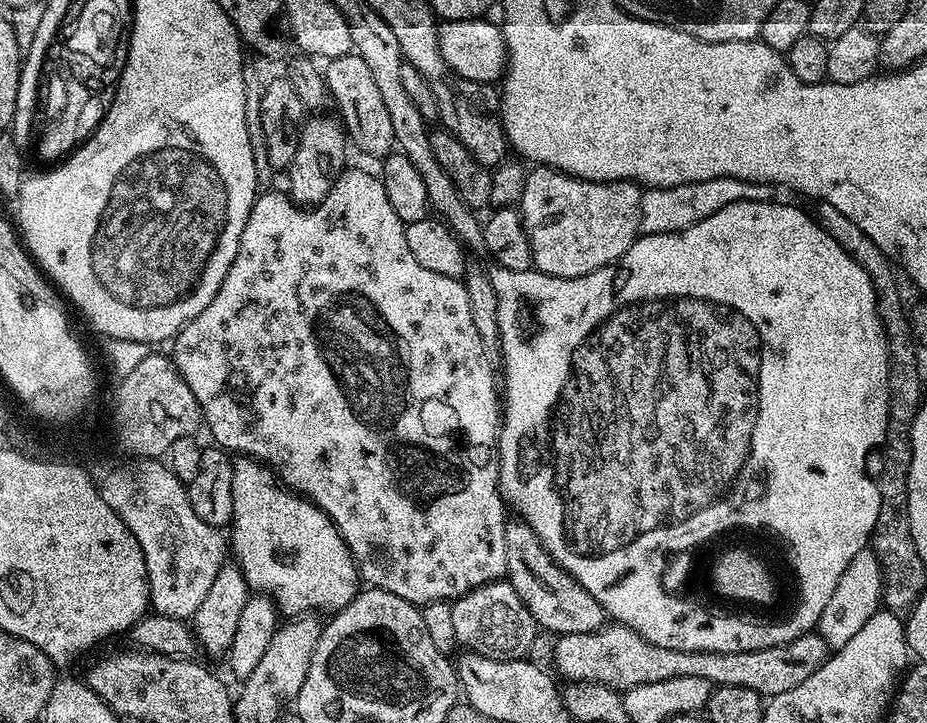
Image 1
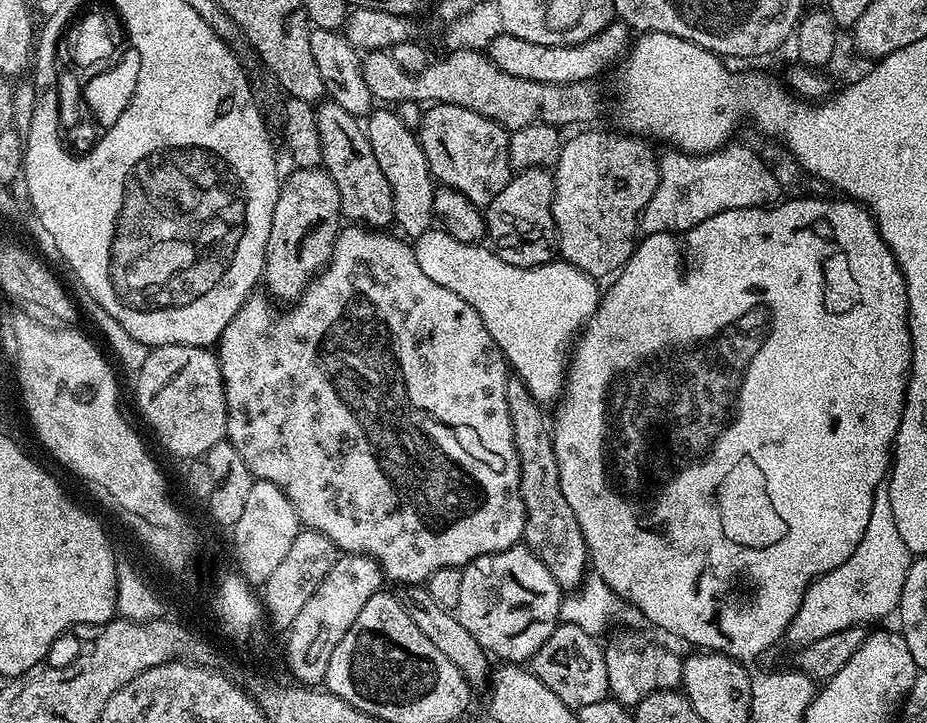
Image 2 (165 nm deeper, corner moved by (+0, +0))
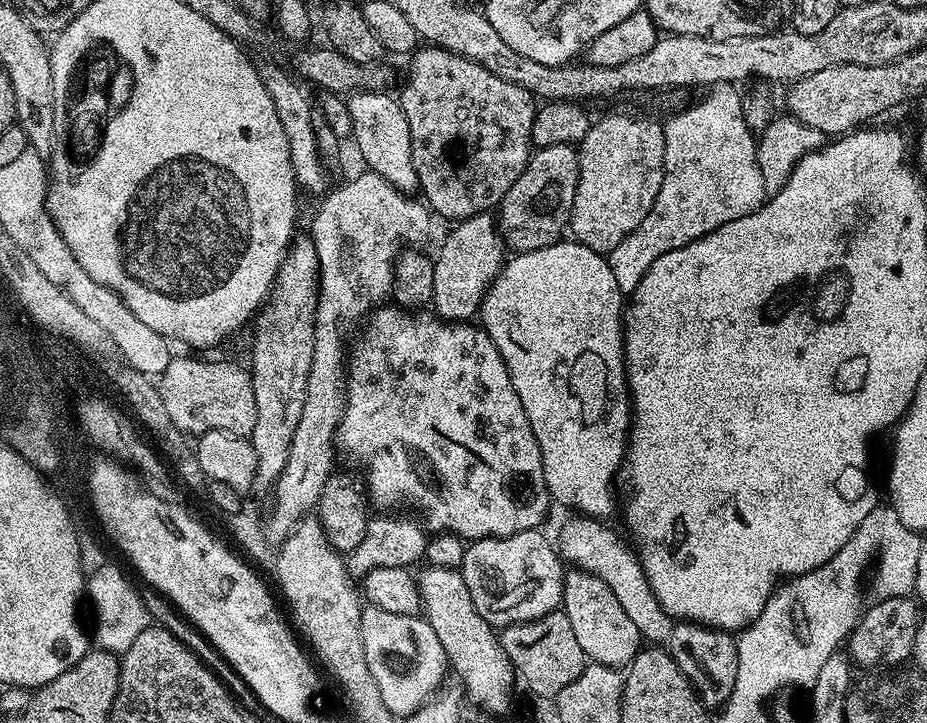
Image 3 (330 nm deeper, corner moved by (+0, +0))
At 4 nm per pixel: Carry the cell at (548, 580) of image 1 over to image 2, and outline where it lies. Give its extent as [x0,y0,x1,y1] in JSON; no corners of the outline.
[506,378,590,589]

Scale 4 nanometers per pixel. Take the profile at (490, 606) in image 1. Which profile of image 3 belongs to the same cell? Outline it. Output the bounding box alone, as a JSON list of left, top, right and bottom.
[458,530,566,629]

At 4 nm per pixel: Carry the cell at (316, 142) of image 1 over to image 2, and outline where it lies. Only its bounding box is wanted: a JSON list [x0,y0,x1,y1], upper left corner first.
[262,166,341,302]

